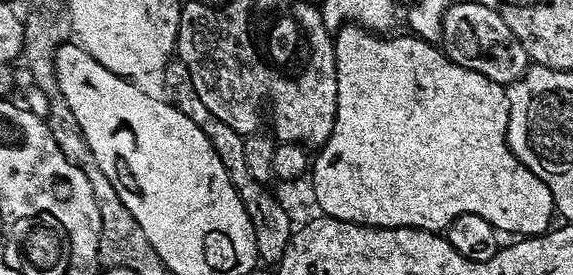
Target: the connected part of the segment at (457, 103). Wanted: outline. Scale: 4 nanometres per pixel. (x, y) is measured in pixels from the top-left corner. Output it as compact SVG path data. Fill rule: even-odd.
M348 23L343 26L335 34L336 43L336 70L338 71L338 111L334 119L334 131L330 135L330 139L319 150L320 153L315 154L314 160L310 165L310 178L312 177L312 193L316 196L316 201L320 204L319 212L325 217L333 217L339 221L353 221L359 225L373 225L374 227L386 227L387 229L397 229L398 227L410 227L411 229L431 229L433 231L447 230L448 224L454 219L458 219L460 215L482 215L482 219L486 219L501 234L516 233L521 238L536 237L540 233L547 233L553 224L552 217L556 213L556 204L552 198L550 187L546 185L544 180L538 175L534 175L534 171L530 171L523 165L519 159L512 154L512 148L508 145L508 90L505 86L498 82L492 82L486 75L480 74L478 71L469 68L467 64L459 65L456 61L451 61L444 53L436 50L437 46L430 41L424 41L421 37L415 35L407 35L408 37L384 37L388 35L377 35L375 32L369 31L355 23Z

